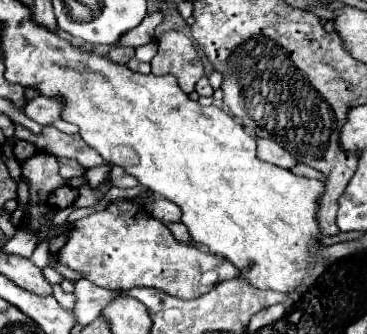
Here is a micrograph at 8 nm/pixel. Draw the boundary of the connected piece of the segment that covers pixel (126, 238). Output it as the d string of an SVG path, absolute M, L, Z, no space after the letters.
M119 200L103 212L95 212L87 218L77 220L67 244L59 252L59 262L77 272L83 272L85 278L89 278L91 282L107 290L127 290L135 286L159 288L159 290L165 290L167 294L173 294L177 298L187 298L187 300L209 292L211 286L223 280L231 280L239 276L239 268L235 268L229 260L223 260L221 256L215 256L211 252L203 252L201 248L195 248L191 244L177 242L163 222L153 220L147 212L141 210L139 204L131 200Z

